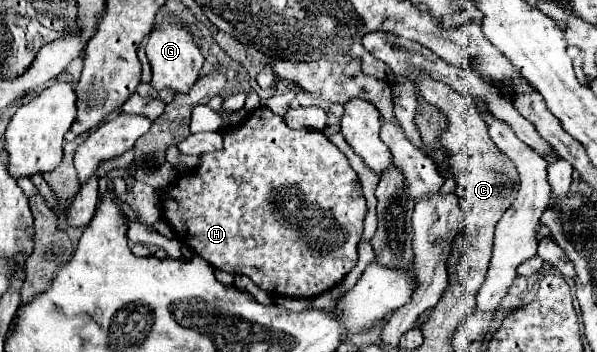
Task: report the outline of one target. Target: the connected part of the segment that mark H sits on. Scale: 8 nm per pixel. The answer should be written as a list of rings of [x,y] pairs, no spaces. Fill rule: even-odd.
[[[259,107],[251,111],[243,123],[233,125],[223,133],[225,147],[221,151],[213,153],[203,153],[201,163],[197,169],[187,171],[179,175],[169,187],[161,191],[161,215],[163,219],[173,227],[177,233],[179,241],[187,247],[191,247],[199,257],[203,257],[211,267],[223,269],[227,273],[243,273],[253,279],[253,283],[273,295],[283,295],[283,297],[313,297],[319,293],[325,293],[333,289],[343,277],[357,265],[357,243],[361,241],[363,235],[363,219],[367,215],[367,203],[363,197],[363,189],[359,183],[357,173],[351,169],[347,157],[321,133],[321,131],[311,131],[311,129],[289,129],[285,119],[281,115],[275,115],[267,107]]]

